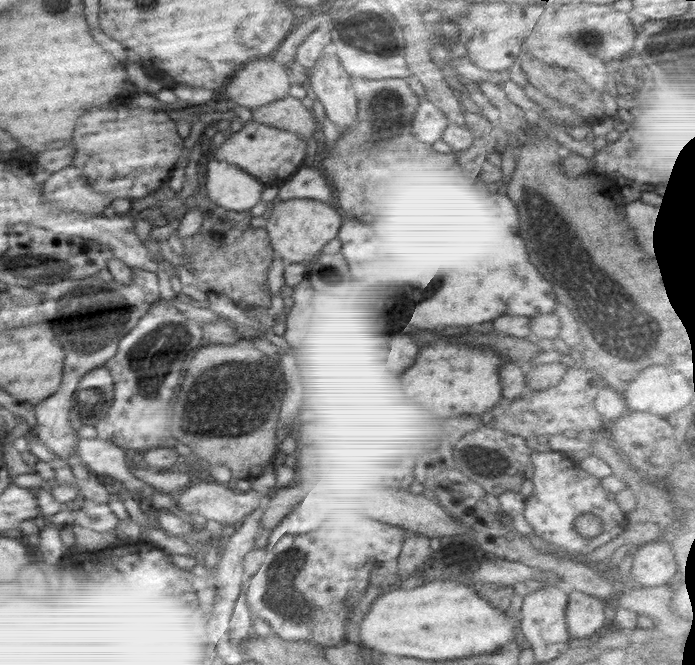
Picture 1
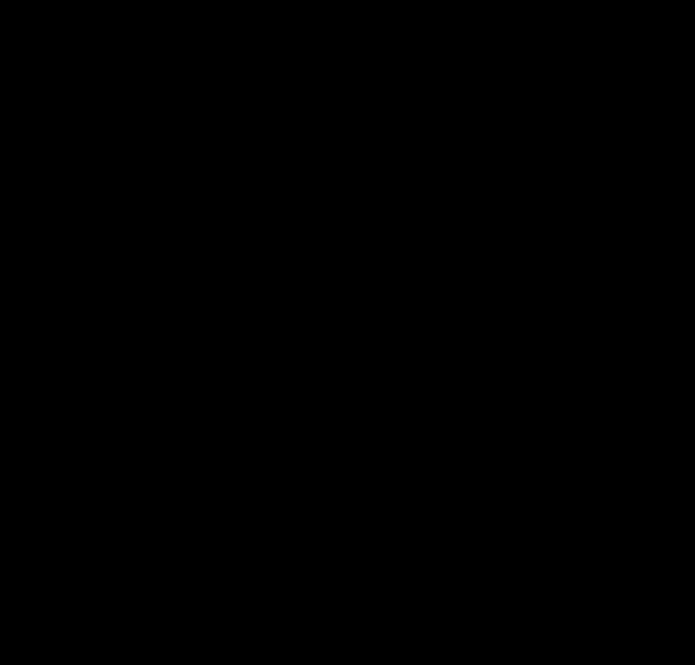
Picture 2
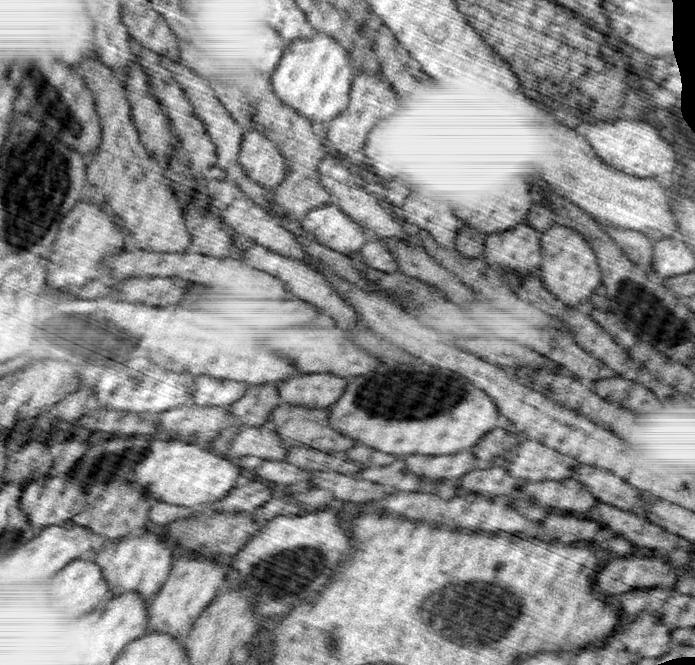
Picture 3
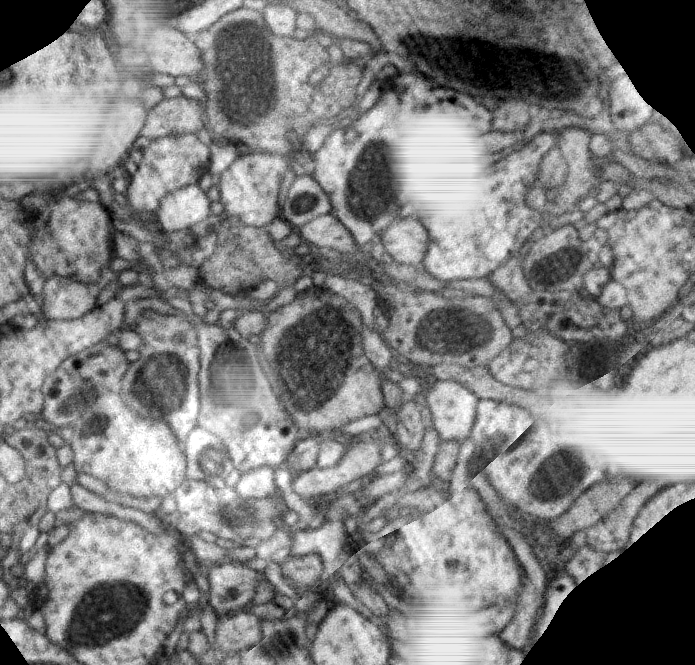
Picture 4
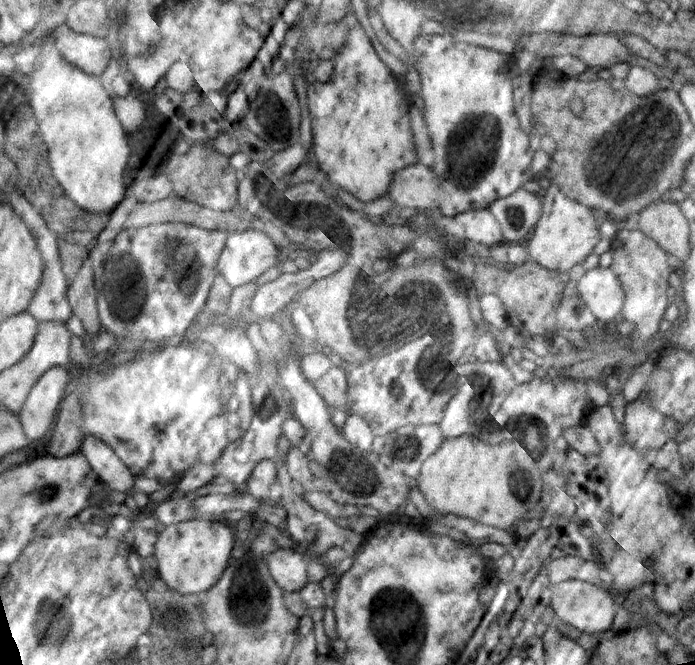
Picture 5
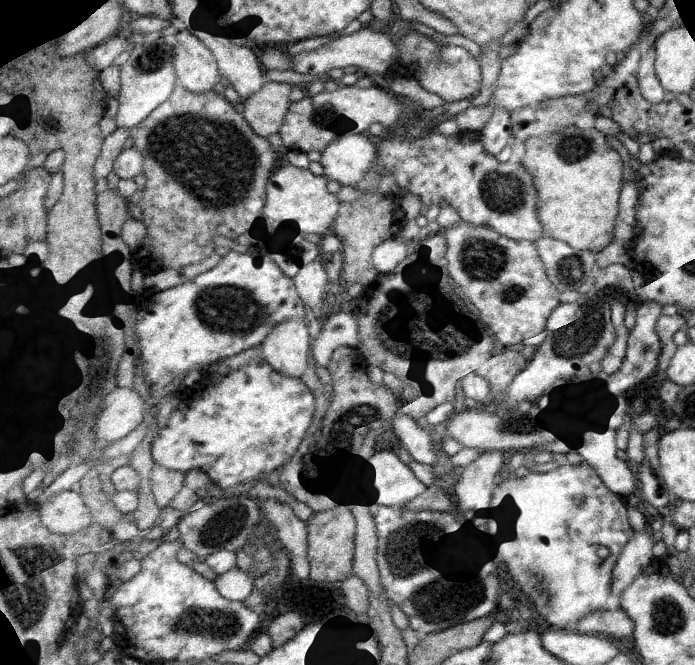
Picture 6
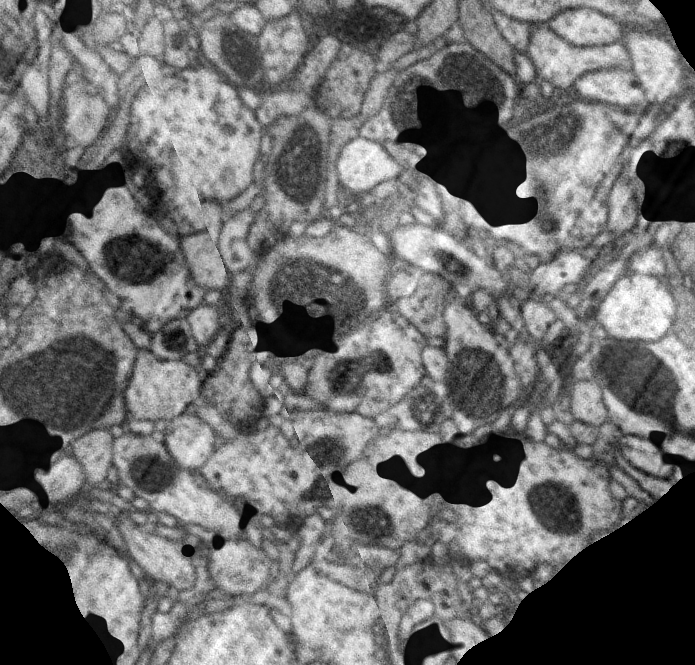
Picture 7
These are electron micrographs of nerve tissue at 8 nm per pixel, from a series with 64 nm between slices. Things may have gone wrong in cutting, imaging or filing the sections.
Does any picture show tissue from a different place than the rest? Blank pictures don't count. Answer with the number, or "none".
3

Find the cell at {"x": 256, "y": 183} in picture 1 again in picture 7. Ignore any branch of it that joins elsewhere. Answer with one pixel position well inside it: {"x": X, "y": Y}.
{"x": 191, "y": 442}

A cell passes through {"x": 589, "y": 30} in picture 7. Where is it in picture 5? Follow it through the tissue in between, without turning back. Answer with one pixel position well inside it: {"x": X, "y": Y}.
{"x": 14, "y": 337}

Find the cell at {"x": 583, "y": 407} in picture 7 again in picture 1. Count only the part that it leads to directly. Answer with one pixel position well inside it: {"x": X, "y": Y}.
{"x": 0, "y": 558}

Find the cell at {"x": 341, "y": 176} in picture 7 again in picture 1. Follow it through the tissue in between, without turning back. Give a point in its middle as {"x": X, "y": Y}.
{"x": 308, "y": 509}

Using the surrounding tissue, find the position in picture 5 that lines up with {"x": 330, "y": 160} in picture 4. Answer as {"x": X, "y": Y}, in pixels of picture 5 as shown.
{"x": 516, "y": 166}

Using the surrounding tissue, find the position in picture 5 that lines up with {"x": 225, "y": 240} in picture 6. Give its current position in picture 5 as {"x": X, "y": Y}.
{"x": 545, "y": 154}

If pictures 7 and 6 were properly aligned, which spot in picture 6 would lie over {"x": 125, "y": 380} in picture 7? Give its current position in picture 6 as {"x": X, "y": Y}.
{"x": 263, "y": 191}

